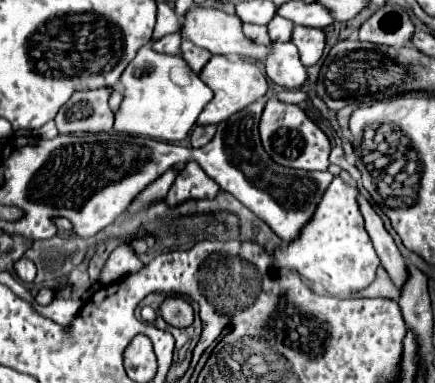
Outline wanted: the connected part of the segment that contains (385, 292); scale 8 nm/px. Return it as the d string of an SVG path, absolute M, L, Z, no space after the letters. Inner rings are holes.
M379 267L375 281L373 281L365 291L361 291L359 297L385 297L385 299L397 301L397 299L399 299L399 291L395 291L395 285L391 283L387 271L383 271L383 269Z

